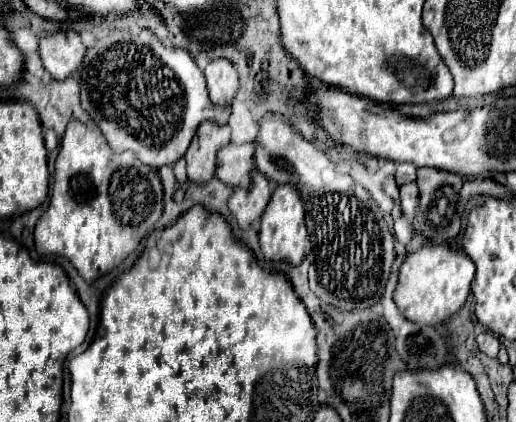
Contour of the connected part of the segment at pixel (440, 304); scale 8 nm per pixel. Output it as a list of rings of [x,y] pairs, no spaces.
[[[424,245],[422,249],[410,253],[400,267],[400,287],[396,287],[396,305],[400,307],[402,315],[410,321],[418,321],[422,325],[442,323],[466,303],[472,279],[474,279],[474,263],[462,249],[452,249],[450,245]]]

